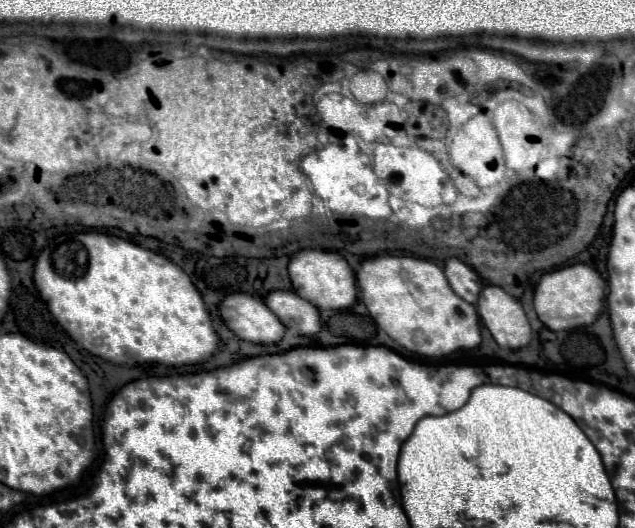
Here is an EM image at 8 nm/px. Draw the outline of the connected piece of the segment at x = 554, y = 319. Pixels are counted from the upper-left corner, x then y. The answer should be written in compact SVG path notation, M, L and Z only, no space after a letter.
M574 264L544 274L534 292L536 314L542 320L542 324L546 324L554 332L592 324L602 310L602 300L604 300L604 280L588 264Z

